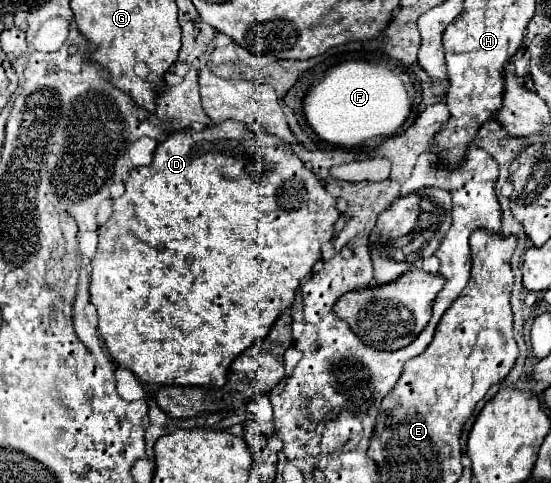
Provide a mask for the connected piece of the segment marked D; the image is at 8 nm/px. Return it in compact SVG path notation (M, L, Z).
M225 121L217 127L205 127L203 131L183 129L167 135L157 145L151 165L135 167L131 171L125 181L125 193L115 199L111 217L99 227L99 245L91 259L91 303L97 307L99 335L103 337L111 359L131 369L147 385L223 387L231 361L241 355L245 347L263 339L275 319L291 307L301 279L311 273L313 263L321 259L321 245L333 239L337 219L339 211L335 199L325 193L319 179L305 169L291 145L275 135L251 131L241 121Z

